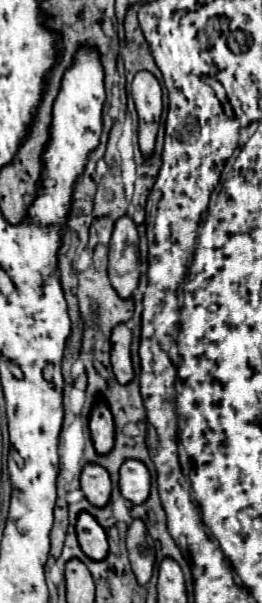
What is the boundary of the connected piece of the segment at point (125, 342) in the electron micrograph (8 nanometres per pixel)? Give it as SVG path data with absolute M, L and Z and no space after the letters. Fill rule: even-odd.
M126 323L116 325L110 341L112 341L112 351L110 351L112 371L114 371L116 379L118 379L118 383L124 385L124 383L128 383L132 379L132 361L130 361L132 331L128 329Z

